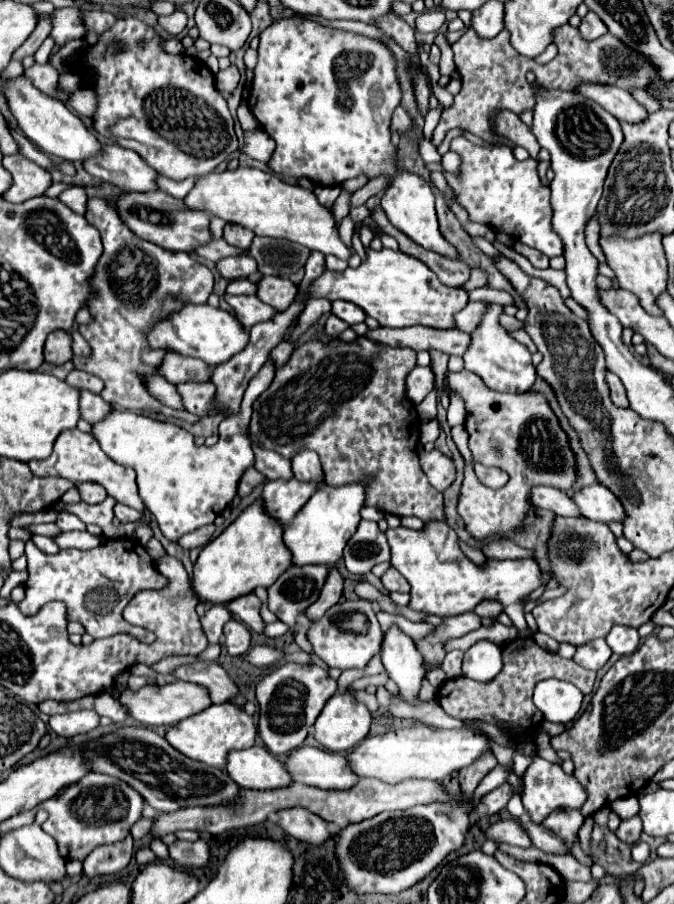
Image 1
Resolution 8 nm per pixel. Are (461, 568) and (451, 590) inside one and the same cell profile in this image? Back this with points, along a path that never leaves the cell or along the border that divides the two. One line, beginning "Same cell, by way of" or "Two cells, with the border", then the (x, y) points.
Same cell, by way of (467, 581)

